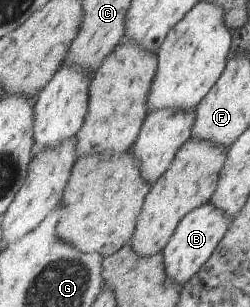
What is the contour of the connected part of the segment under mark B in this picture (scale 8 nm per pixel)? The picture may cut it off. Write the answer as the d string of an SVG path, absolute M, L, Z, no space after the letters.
M211 200L193 209L191 213L187 213L163 250L169 277L173 277L173 281L177 281L179 285L187 285L217 251L217 247L227 235L232 223L233 219L221 209L217 209L217 205L213 205Z

